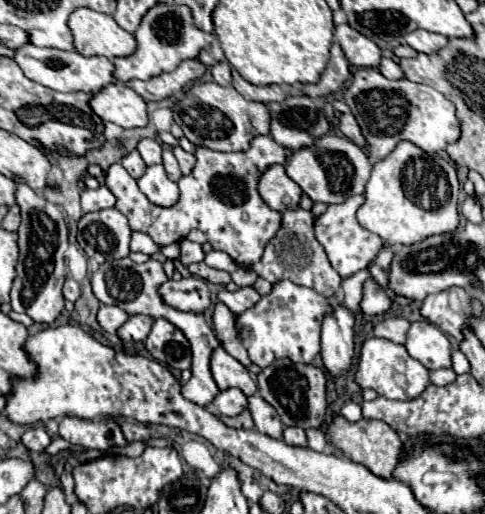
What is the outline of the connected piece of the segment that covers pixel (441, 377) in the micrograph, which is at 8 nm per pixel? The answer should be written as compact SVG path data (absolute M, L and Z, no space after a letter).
M452 369L430 371L430 383L432 385L448 385L448 383L452 383L452 379L456 379L456 373Z

